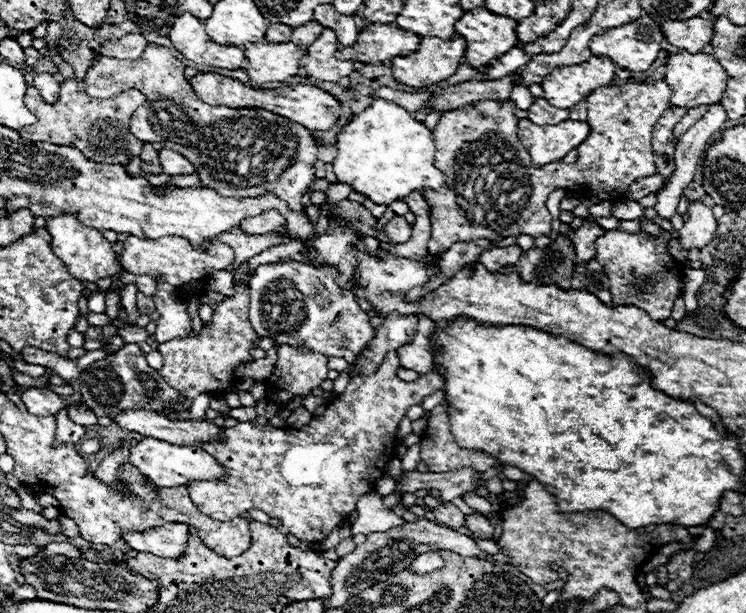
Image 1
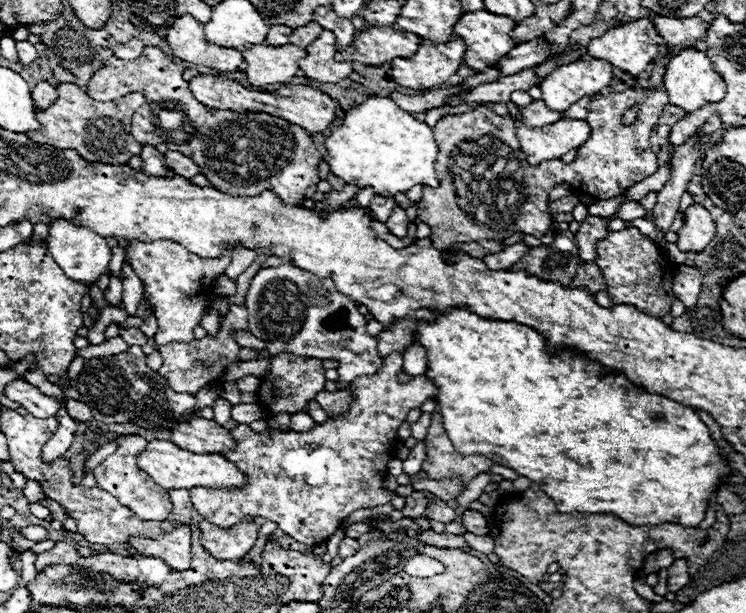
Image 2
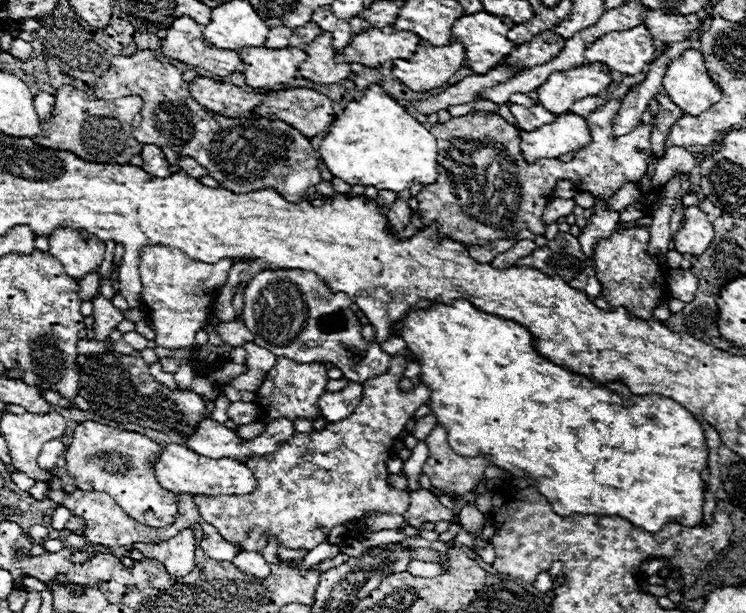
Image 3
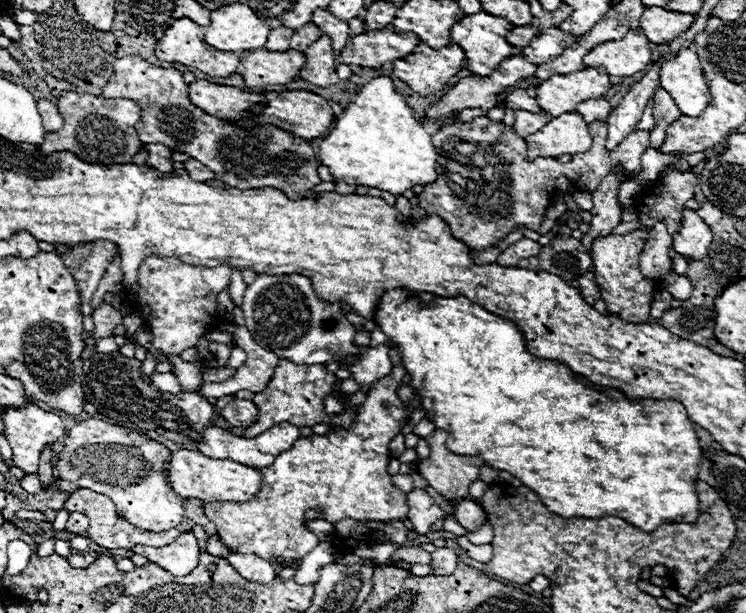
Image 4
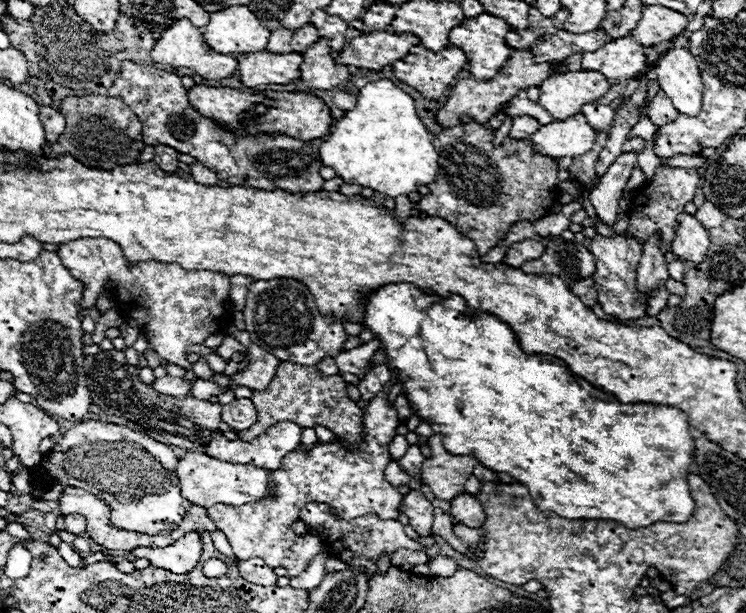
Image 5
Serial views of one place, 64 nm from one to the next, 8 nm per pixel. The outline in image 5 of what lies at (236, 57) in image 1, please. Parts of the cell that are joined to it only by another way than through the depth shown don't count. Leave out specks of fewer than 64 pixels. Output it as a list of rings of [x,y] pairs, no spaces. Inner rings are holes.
[[[188,18],[176,20],[168,30],[162,32],[162,38],[156,42],[156,46],[150,52],[154,62],[160,64],[170,64],[174,68],[182,66],[182,68],[190,68],[194,74],[200,74],[202,78],[212,78],[212,80],[222,80],[232,76],[238,70],[238,60],[228,56],[228,54],[220,54],[216,50],[212,50],[206,42],[204,36],[200,32],[200,28],[196,28]]]

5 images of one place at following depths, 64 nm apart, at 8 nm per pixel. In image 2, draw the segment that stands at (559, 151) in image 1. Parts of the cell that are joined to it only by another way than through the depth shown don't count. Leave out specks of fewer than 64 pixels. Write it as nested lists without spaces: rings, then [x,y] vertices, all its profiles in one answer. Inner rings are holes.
[[[564,118],[556,124],[548,124],[542,128],[530,128],[518,120],[516,136],[528,162],[538,166],[544,160],[558,160],[568,150],[582,146],[590,138],[590,126],[586,120]]]

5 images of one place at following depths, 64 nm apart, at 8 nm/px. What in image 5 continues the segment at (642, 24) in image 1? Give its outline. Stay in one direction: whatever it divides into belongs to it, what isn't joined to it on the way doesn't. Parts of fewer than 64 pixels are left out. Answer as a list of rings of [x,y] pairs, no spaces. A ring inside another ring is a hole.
[[[632,36],[618,38],[598,48],[596,52],[586,52],[582,56],[582,70],[598,70],[608,78],[626,82],[636,74],[642,74],[648,66],[644,46]]]

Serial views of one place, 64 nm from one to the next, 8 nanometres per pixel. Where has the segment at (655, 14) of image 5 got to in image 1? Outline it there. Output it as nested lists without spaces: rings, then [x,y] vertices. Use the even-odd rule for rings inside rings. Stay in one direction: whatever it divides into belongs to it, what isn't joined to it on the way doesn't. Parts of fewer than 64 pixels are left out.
[[[704,18],[664,20],[660,26],[664,28],[664,36],[672,46],[678,46],[680,50],[688,50],[692,54],[702,52],[702,48],[708,46],[714,36],[714,20]]]

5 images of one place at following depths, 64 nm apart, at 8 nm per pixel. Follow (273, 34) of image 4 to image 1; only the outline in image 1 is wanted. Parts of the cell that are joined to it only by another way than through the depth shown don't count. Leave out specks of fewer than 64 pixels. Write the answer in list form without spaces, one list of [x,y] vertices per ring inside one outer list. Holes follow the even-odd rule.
[[[270,24],[266,30],[266,40],[274,44],[282,44],[282,42],[288,42],[290,34],[292,34],[292,28],[288,28],[286,24]]]

